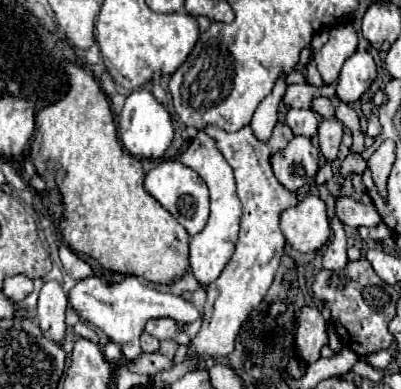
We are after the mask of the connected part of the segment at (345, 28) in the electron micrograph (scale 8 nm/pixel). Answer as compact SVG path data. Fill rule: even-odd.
M340 24L330 30L328 42L314 56L316 68L324 78L324 82L332 84L340 76L340 70L344 62L354 54L356 44L358 44L358 36L352 24Z

